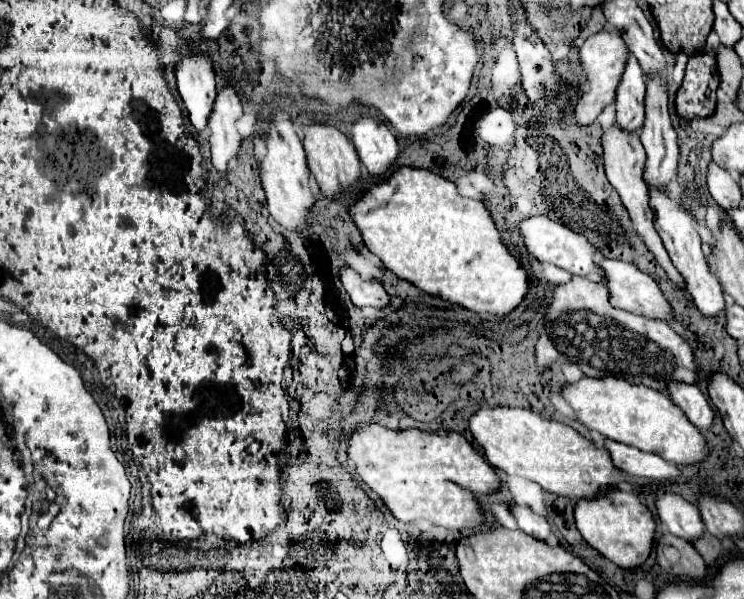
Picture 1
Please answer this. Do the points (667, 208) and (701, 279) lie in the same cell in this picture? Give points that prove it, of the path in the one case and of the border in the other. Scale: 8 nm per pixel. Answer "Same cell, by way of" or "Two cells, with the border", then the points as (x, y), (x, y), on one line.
Same cell, by way of (684, 253)

